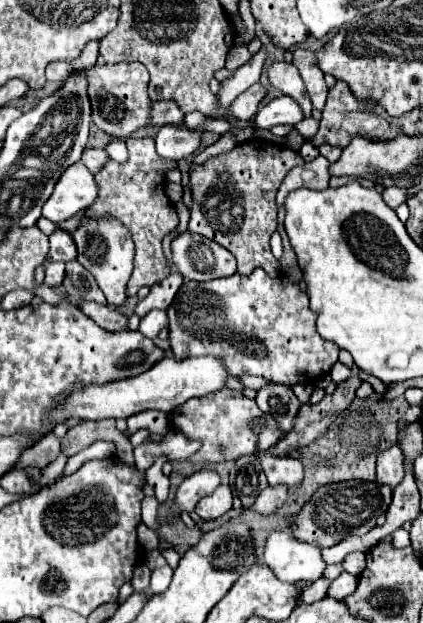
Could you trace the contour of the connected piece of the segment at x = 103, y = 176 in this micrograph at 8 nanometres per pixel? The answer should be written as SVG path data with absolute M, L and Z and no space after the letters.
M128 138L128 160L124 164L108 160L104 168L96 174L100 194L98 200L86 210L86 214L80 218L80 222L88 222L100 216L110 216L120 220L136 246L134 256L134 272L128 280L128 296L134 296L140 286L154 286L156 282L164 280L168 276L166 270L166 258L162 254L162 238L170 234L178 226L178 214L174 204L166 198L166 172L178 168L172 160L162 160L154 150L152 138Z

